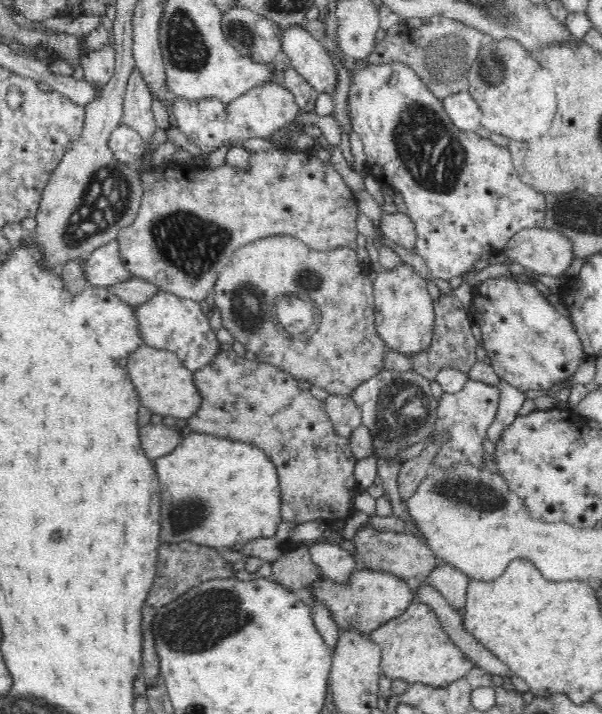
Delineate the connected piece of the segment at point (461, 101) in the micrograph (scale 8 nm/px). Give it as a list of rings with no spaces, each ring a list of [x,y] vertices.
[[[470,92],[449,95],[442,99],[443,110],[456,128],[464,131],[476,131],[481,125],[482,113],[472,99]]]

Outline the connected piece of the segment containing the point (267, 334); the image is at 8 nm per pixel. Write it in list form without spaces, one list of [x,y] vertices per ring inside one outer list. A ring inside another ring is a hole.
[[[286,235],[262,238],[238,247],[218,273],[212,291],[222,326],[248,352],[256,354],[257,362],[276,366],[330,394],[350,395],[359,383],[382,372],[382,356],[388,352],[385,342],[375,332],[373,282],[364,274],[360,263],[350,248],[309,249]],[[278,294],[306,294],[306,298],[314,298],[322,308],[322,324],[317,332],[296,342],[288,334],[282,338],[272,324],[274,318],[270,318],[270,302]]]

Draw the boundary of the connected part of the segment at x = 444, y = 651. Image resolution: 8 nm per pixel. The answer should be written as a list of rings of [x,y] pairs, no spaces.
[[[417,600],[412,601],[401,615],[391,618],[367,635],[381,650],[380,673],[392,681],[400,678],[409,685],[422,683],[445,687],[475,666],[452,642],[432,609]]]

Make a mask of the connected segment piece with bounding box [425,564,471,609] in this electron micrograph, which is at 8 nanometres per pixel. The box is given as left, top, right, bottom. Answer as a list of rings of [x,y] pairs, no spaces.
[[[438,564],[436,570],[430,572],[425,583],[438,591],[452,608],[458,609],[464,605],[470,581],[464,573],[449,564]]]

